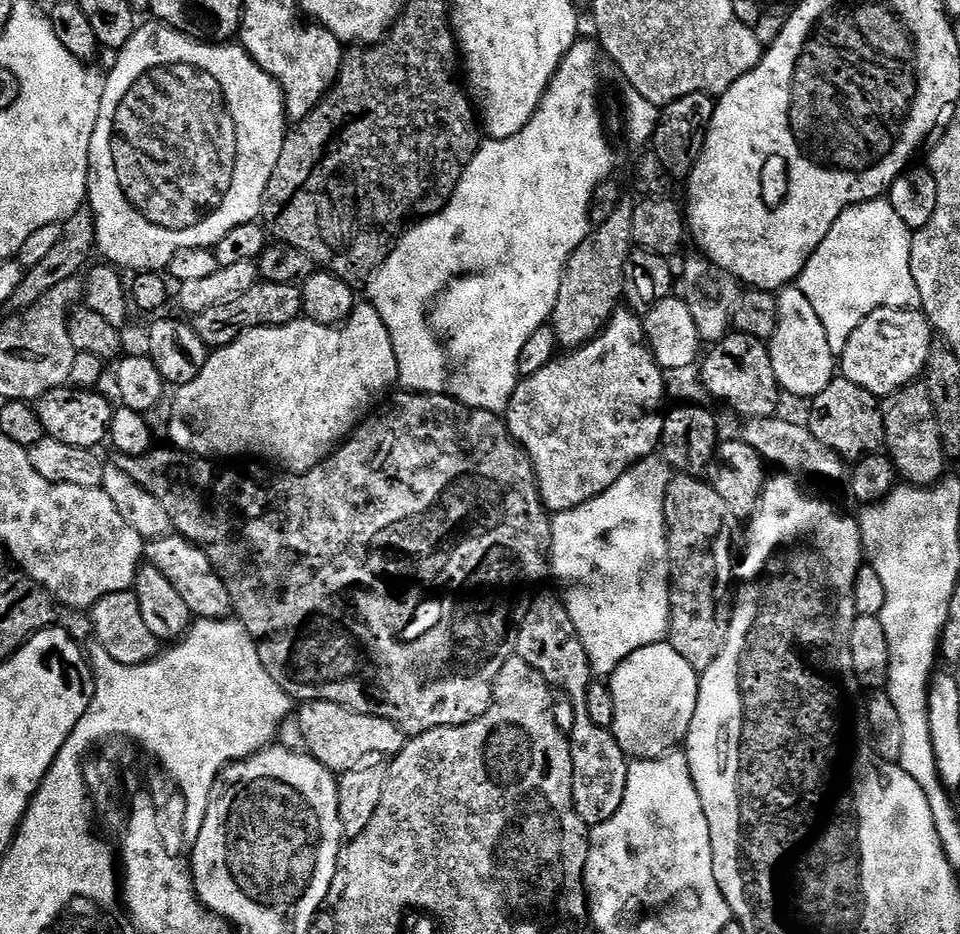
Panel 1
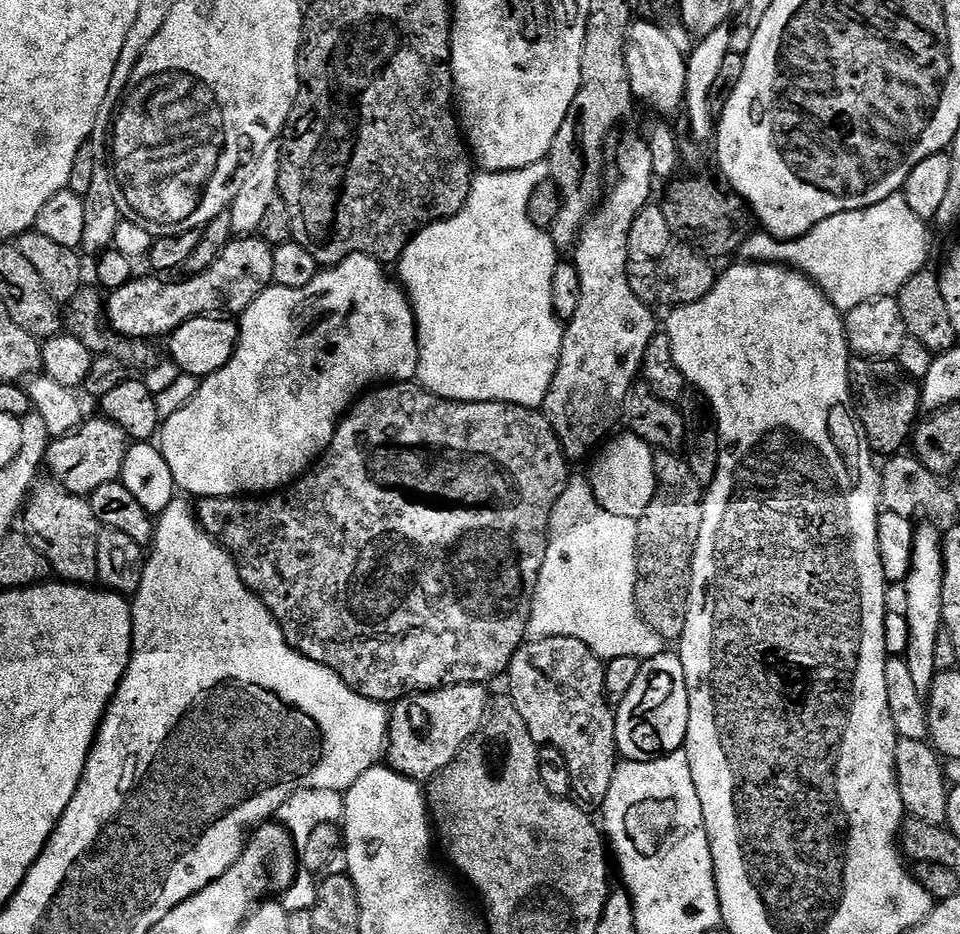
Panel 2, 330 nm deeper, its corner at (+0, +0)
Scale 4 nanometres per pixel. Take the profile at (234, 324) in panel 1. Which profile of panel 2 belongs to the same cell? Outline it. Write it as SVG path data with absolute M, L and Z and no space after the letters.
M259 235L242 236L233 238L218 254L218 262L210 266L210 270L202 270L202 274L193 276L184 276L176 280L173 284L167 284L167 279L152 278L156 280L140 280L134 278L126 286L113 288L106 296L106 323L113 333L118 336L124 336L128 340L147 340L155 341L155 336L167 338L171 336L178 326L190 322L196 316L223 316L225 318L239 317L262 294L267 288L273 287L274 278L274 254L273 245L267 244L265 240L260 239Z

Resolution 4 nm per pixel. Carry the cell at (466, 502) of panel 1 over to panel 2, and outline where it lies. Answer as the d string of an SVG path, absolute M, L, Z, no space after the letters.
M393 382L377 387L375 390L361 395L357 399L356 403L349 408L348 415L337 426L330 446L318 461L318 467L301 476L295 484L275 494L264 494L259 498L252 494L242 496L205 496L195 505L194 515L200 527L231 554L232 561L236 564L236 569L242 578L242 582L263 602L268 613L276 619L276 624L282 630L286 642L293 650L314 662L318 662L322 666L326 666L330 670L334 670L334 674L341 676L346 682L346 686L350 686L350 690L354 690L362 698L370 698L371 700L378 701L379 704L391 706L403 701L405 698L412 698L408 696L414 695L413 697L415 697L417 694L427 694L439 688L454 686L455 684L487 685L489 683L488 680L494 679L499 672L500 675L507 673L508 664L512 660L513 654L520 649L520 645L525 643L528 636L528 619L532 613L534 590L538 586L538 574L542 570L542 562L546 562L550 518L558 498L562 498L562 494L569 486L568 467L570 467L570 461L565 456L562 446L550 426L550 422L544 417L543 411L527 408L526 406L518 406L517 404L507 404L506 402L443 400L441 396L435 396L434 393L420 387L419 383Z

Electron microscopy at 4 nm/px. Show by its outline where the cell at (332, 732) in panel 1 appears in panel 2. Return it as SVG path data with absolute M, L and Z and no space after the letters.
M455 684L439 688L433 692L421 695L420 708L428 715L428 733L420 732L418 725L412 721L411 703L397 702L391 705L390 715L388 717L388 743L386 745L386 764L393 772L402 774L406 778L417 782L427 782L433 780L440 771L466 746L466 742L472 735L484 724L484 717L490 711L490 699L488 700L489 689L482 684Z

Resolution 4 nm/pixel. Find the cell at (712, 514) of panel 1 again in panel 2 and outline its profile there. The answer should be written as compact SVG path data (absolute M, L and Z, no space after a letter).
M663 450L656 452L654 458L656 489L646 514L636 521L636 609L640 616L666 642L679 641L686 626L686 606L690 598L690 578L694 550L698 542L698 530L702 526L702 486L690 474L690 466L683 455Z

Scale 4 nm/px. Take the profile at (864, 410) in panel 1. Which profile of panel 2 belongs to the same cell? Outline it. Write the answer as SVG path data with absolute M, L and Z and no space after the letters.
M852 358L848 362L848 390L864 439L873 453L880 458L903 453L922 412L917 381L909 380L895 359Z

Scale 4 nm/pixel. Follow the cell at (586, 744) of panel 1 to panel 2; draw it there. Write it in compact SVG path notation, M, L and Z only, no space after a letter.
M569 636L532 638L520 645L508 664L507 695L522 714L530 738L537 746L562 752L570 766L571 795L585 812L603 809L610 782L614 782L618 749L616 713L604 697L605 661L596 656L586 642Z

